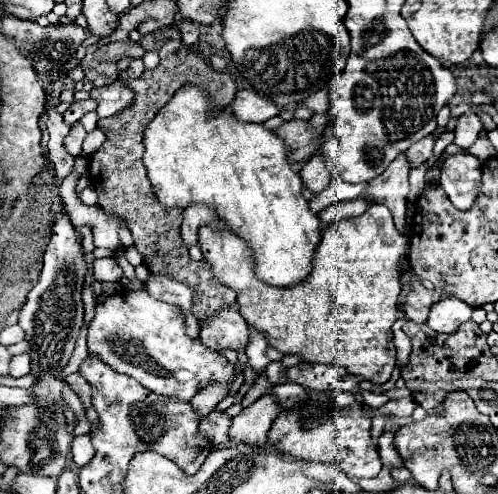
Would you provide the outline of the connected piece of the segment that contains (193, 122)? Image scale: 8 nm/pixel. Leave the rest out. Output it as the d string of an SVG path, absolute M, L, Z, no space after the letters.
M184 85L178 89L178 93L172 95L170 103L166 103L156 115L154 119L146 125L144 129L144 167L148 171L148 179L152 183L152 189L158 197L158 201L164 205L164 207L188 207L192 203L208 203L216 215L226 223L228 229L232 229L234 233L242 235L244 241L248 241L248 245L252 247L254 251L254 261L256 261L256 275L258 279L262 279L264 283L268 285L274 285L274 287L288 287L288 285L296 285L300 283L308 271L312 269L312 255L320 243L320 221L318 221L318 215L310 211L310 205L308 201L302 197L302 189L304 189L304 183L302 183L302 177L292 169L292 161L288 159L288 153L286 153L286 145L280 137L276 137L276 133L268 131L264 125L256 125L256 123L242 123L238 121L234 115L226 113L226 111L214 111L212 105L210 105L210 97L206 95L206 89L200 89L196 85Z

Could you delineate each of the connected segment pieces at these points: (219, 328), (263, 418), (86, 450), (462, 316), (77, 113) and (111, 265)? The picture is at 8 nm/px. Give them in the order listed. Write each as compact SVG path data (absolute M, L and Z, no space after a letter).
M226 305L220 311L214 311L200 323L200 341L210 349L236 351L248 343L248 323L234 305Z
M270 393L256 399L252 405L248 405L240 415L232 419L230 425L230 437L238 443L252 443L252 445L264 445L266 433L272 427L272 421L280 415L282 407L278 399Z
M86 433L86 435L78 435L78 437L72 441L71 453L74 463L80 468L94 457L95 450L91 437L88 437L88 433Z
M448 297L430 307L428 325L440 333L454 333L454 329L458 329L460 323L470 319L470 311L472 307L464 301Z
M84 99L84 101L72 101L72 105L68 107L68 111L64 113L64 123L66 125L74 125L82 115L86 115L88 111L96 109L96 101L94 99Z
M96 259L94 261L94 277L96 281L118 281L122 277L122 267L116 259Z

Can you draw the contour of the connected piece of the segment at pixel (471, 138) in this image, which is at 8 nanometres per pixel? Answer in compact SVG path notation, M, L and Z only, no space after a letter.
M468 111L468 113L460 115L460 119L458 119L454 143L462 149L468 149L474 145L480 131L482 131L482 119L474 111Z

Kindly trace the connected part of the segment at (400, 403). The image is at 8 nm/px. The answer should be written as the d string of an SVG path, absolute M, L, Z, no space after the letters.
M406 397L406 399L394 399L394 401L388 401L388 403L382 407L382 413L406 417L406 415L412 415L414 407L416 407L416 401L414 401L412 397Z

